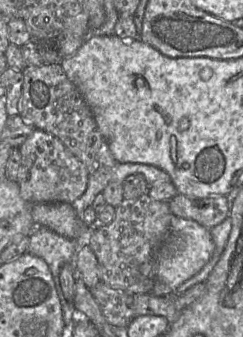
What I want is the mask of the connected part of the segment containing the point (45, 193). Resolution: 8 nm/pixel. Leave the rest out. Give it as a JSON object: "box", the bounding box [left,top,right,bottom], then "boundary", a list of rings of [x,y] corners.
{"box":[17,129,90,204],"boundary":[[[35,129],[19,150],[21,165],[17,183],[21,197],[28,203],[67,202],[72,204],[85,192],[90,176],[86,166],[56,136]]]}

